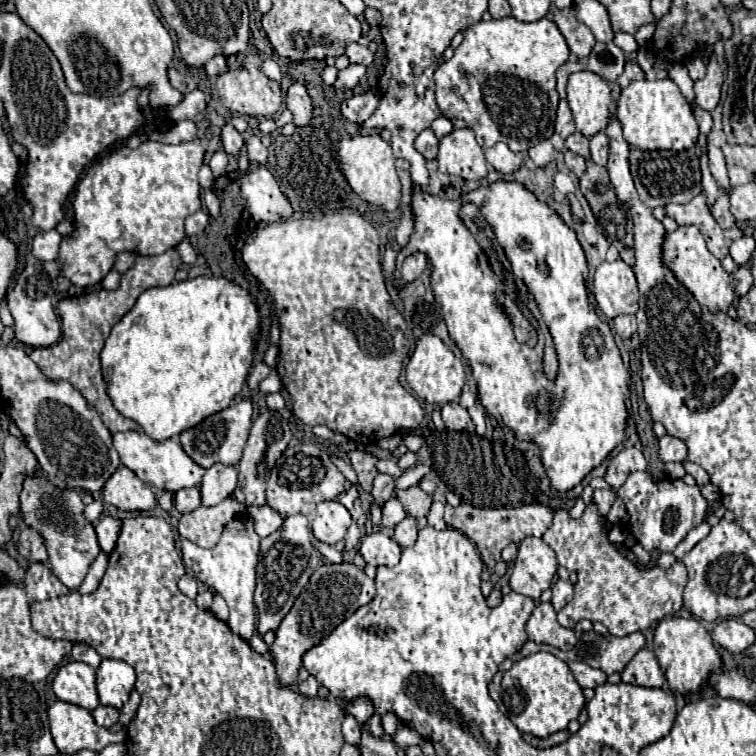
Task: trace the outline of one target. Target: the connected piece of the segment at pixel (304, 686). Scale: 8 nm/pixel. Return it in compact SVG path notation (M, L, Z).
M310 675L306 681L302 681L302 683L298 685L298 691L300 691L302 695L306 695L306 697L316 697L316 695L318 695L318 681Z

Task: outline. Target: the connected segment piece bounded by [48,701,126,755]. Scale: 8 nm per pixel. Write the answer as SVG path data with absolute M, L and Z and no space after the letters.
M56 701L48 709L50 731L54 743L62 755L74 755L78 751L102 751L110 743L122 743L124 733L110 733L106 727L96 725L92 713L72 703Z

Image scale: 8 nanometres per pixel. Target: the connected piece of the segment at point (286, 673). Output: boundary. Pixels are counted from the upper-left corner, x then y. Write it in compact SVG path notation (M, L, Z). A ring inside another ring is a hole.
M324 563L320 565L304 591L298 595L292 611L284 617L276 631L276 641L272 645L272 655L276 663L276 671L282 685L292 687L298 679L298 671L302 667L302 657L308 649L316 647L322 639L326 639L346 617L354 615L362 605L370 603L376 595L374 581L352 563Z

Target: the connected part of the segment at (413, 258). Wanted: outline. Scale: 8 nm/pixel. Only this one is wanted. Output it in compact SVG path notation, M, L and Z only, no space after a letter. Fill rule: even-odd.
M414 253L414 255L410 255L406 261L404 261L404 265L402 265L402 281L404 283L410 283L410 281L414 281L424 269L426 269L426 265L428 265L428 261L426 261L426 255L424 253Z

